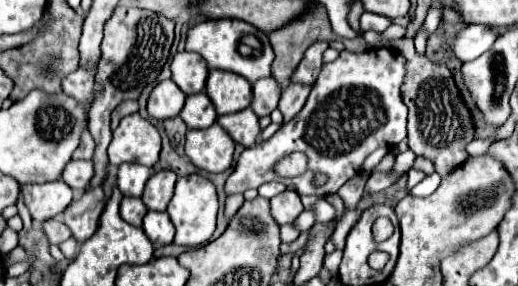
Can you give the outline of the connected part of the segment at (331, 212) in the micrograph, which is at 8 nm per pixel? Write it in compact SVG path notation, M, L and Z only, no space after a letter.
M319 200L311 206L311 210L315 212L315 222L327 222L331 216L335 216L335 208L327 202L327 200Z

